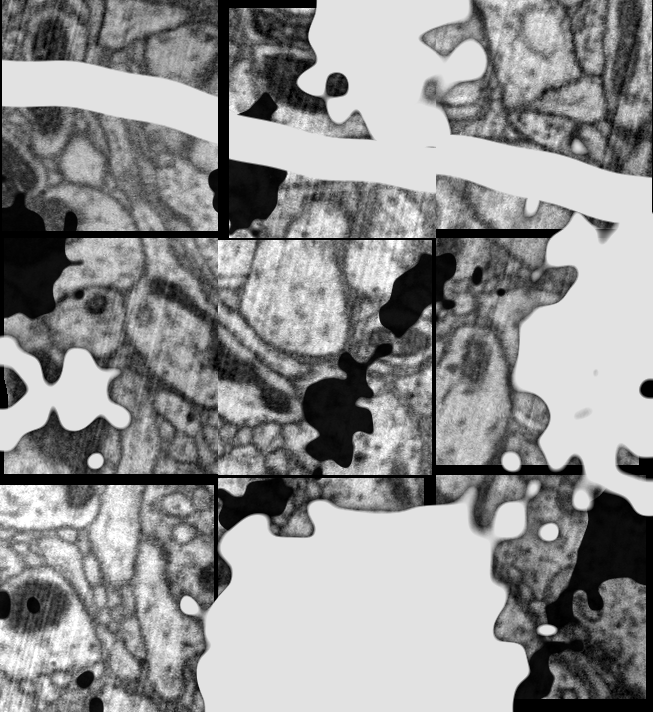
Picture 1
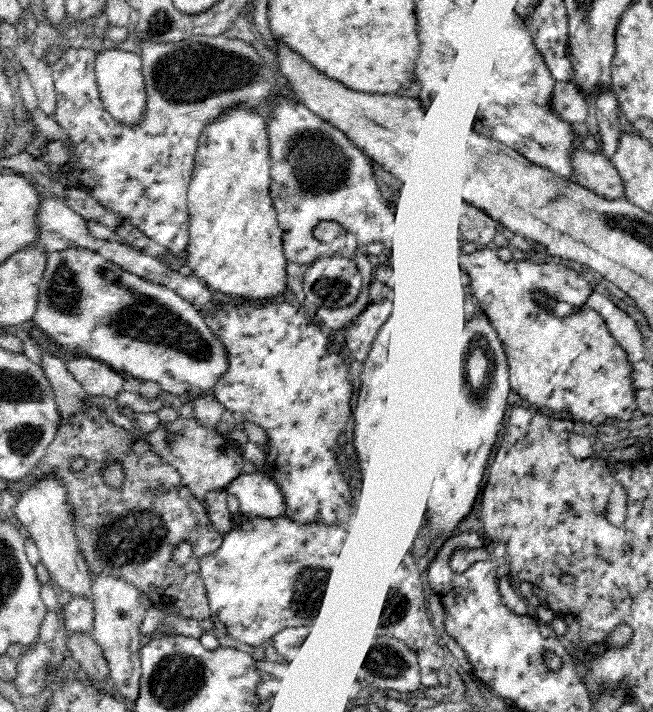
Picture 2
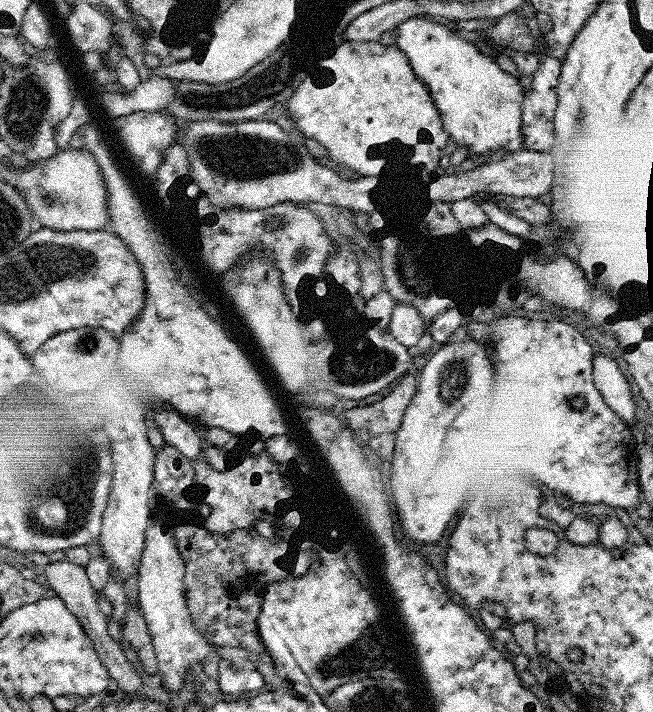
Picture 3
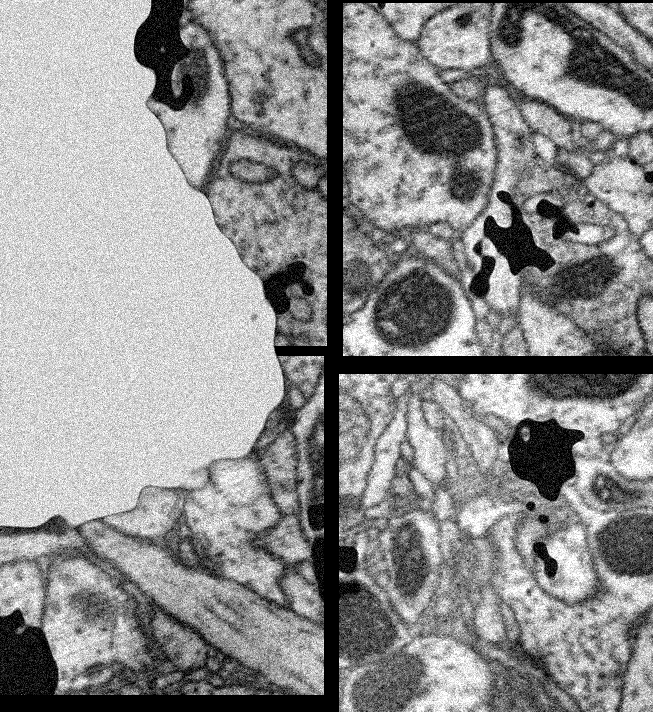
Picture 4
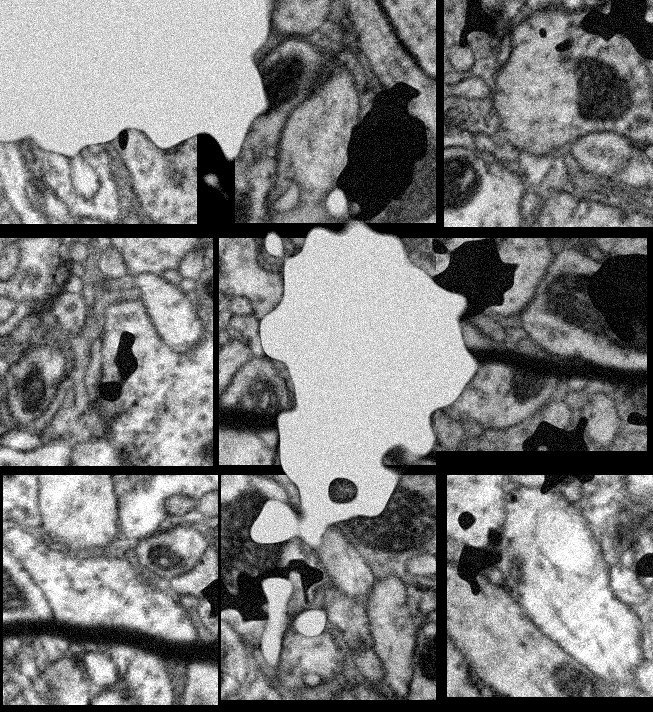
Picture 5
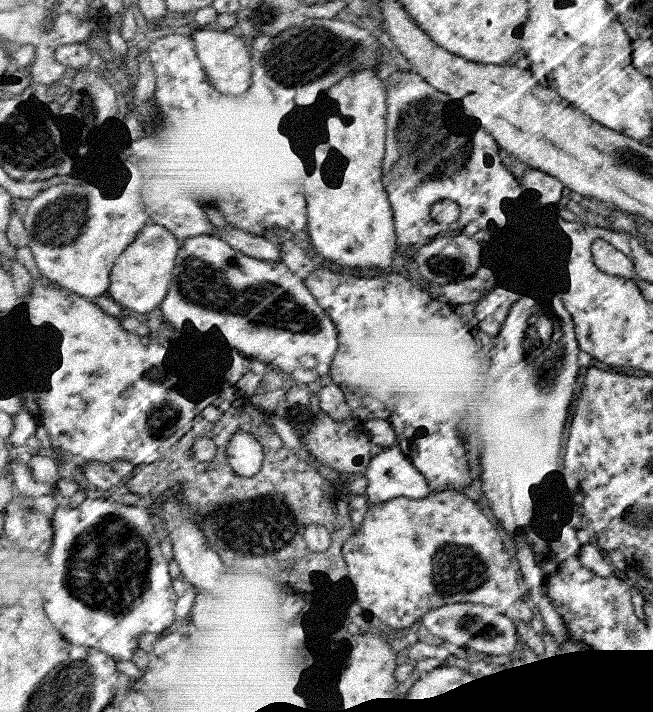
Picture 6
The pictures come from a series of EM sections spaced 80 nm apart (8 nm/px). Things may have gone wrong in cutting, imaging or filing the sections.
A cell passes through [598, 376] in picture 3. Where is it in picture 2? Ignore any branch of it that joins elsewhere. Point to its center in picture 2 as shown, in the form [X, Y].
[621, 325]

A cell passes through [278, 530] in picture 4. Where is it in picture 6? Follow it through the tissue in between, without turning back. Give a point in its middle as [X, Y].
[647, 59]

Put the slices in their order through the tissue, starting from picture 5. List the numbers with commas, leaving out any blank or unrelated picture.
5, 6, 2, 4, 1, 3

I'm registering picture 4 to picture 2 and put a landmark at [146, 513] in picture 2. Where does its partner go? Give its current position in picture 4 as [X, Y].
[585, 257]

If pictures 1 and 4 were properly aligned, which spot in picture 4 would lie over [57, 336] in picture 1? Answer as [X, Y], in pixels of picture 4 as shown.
[425, 53]

